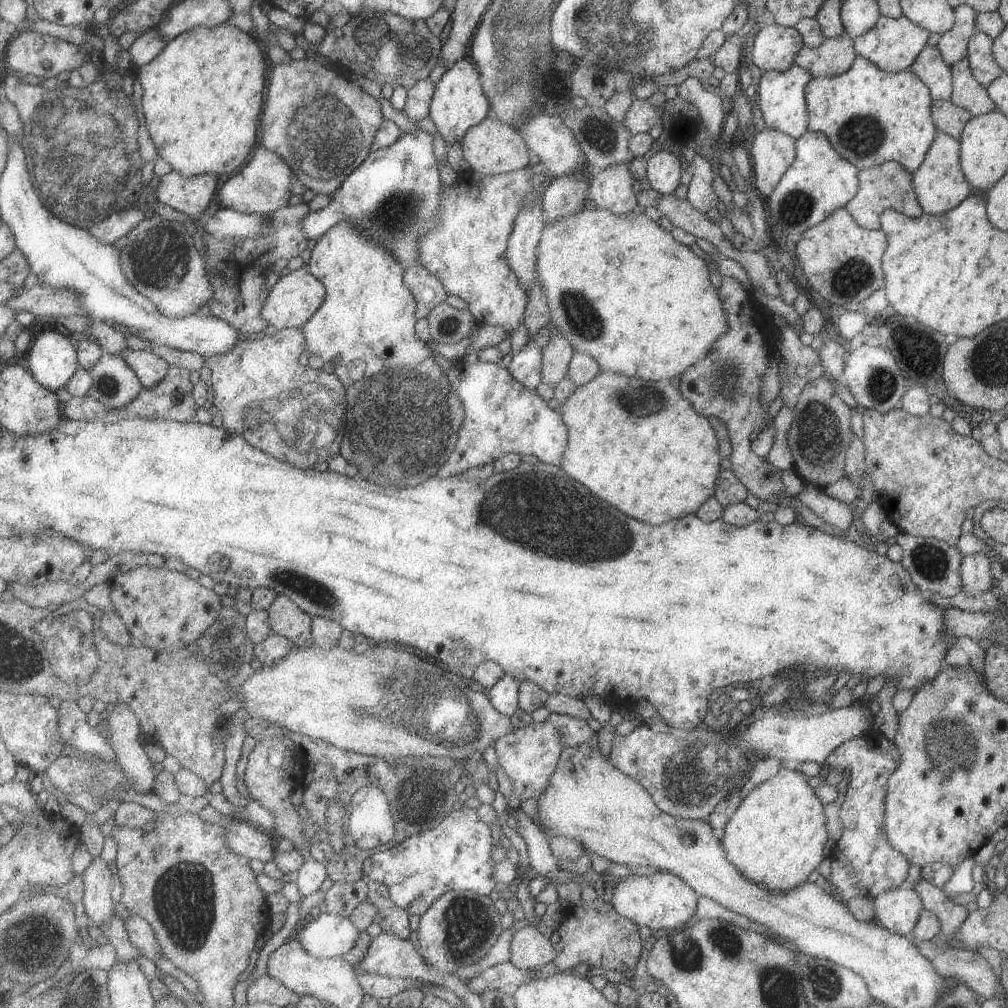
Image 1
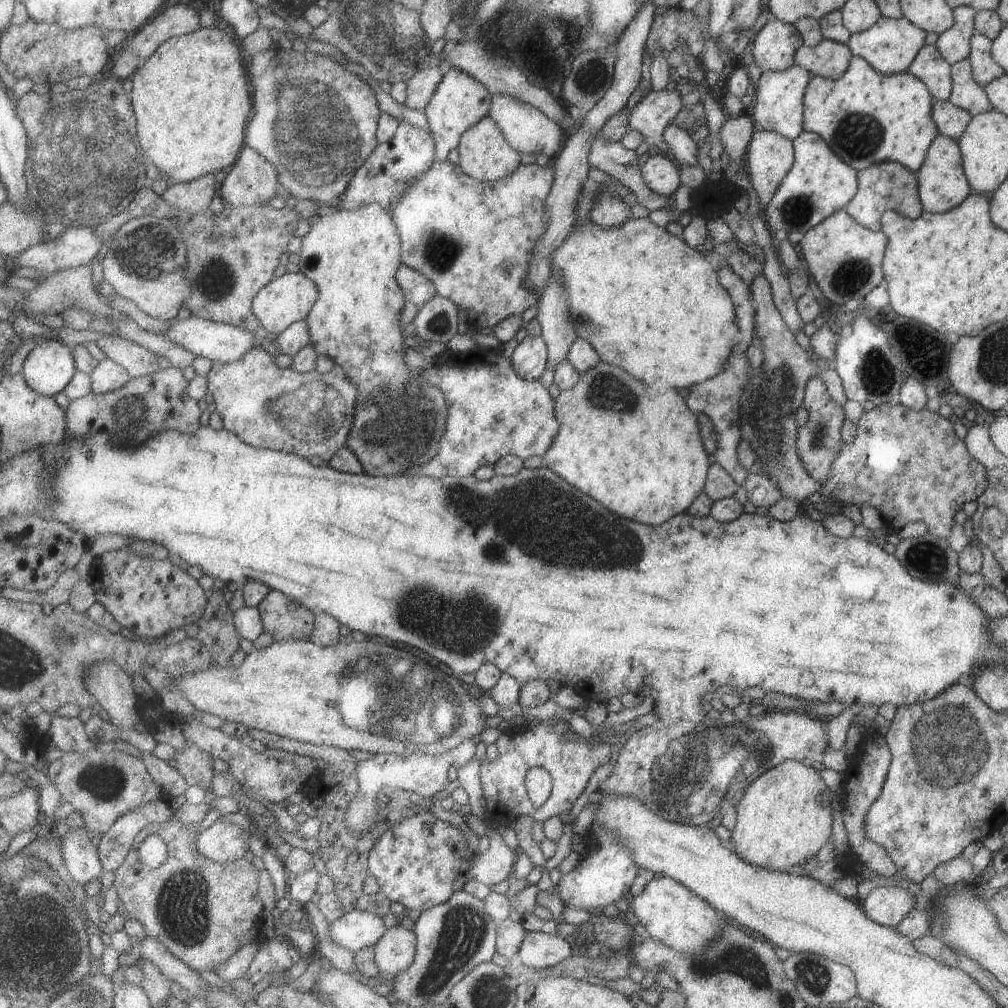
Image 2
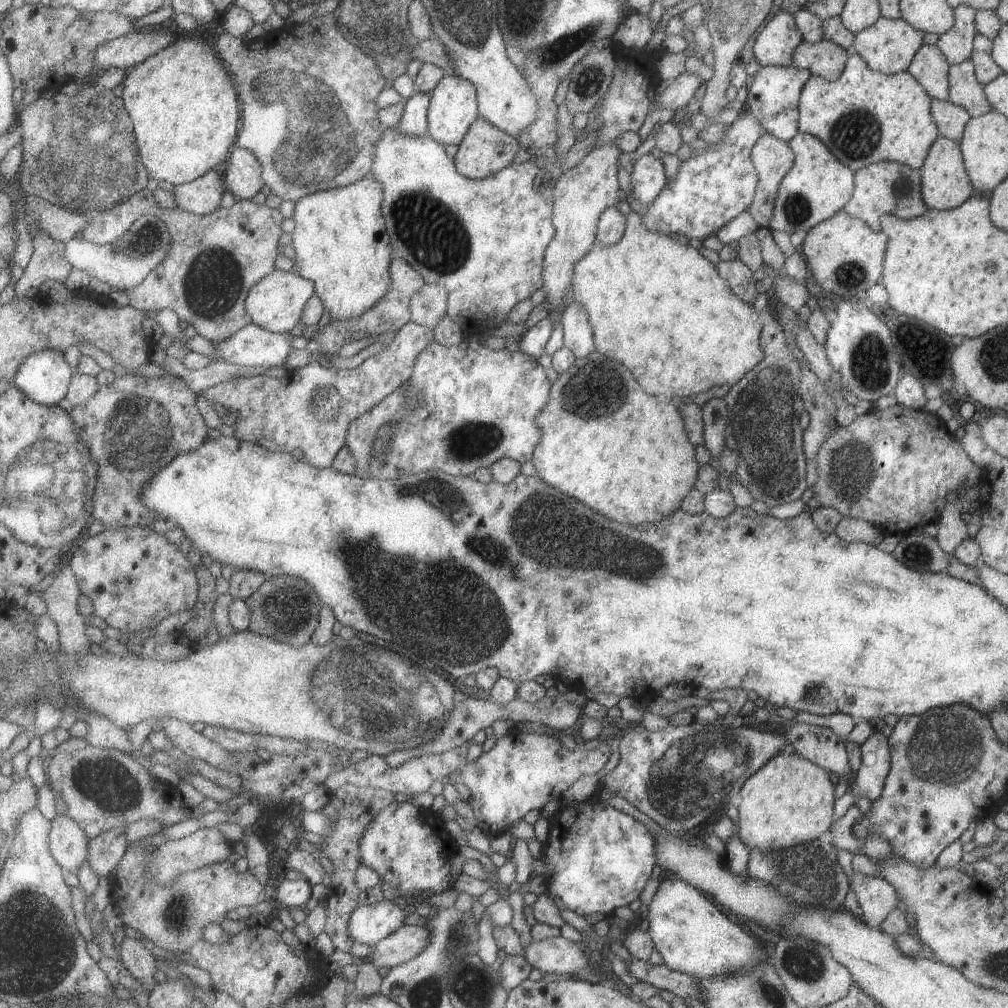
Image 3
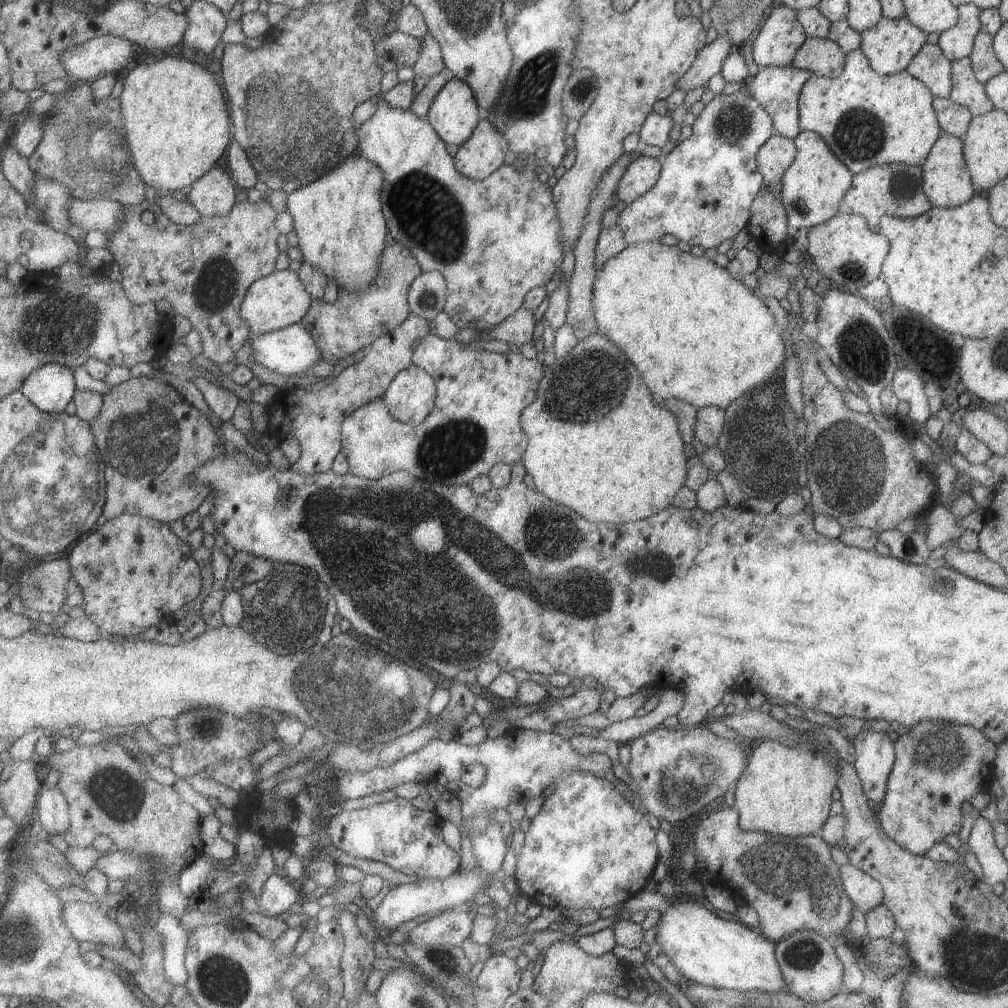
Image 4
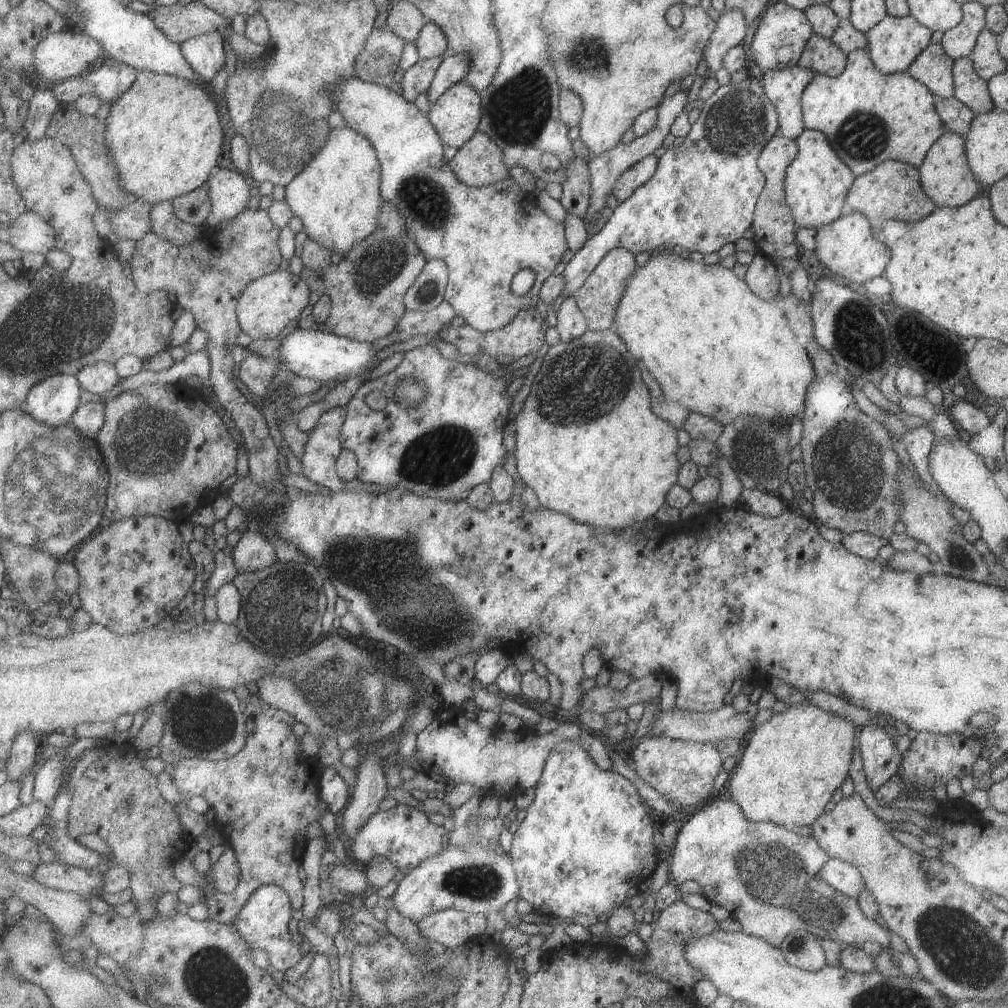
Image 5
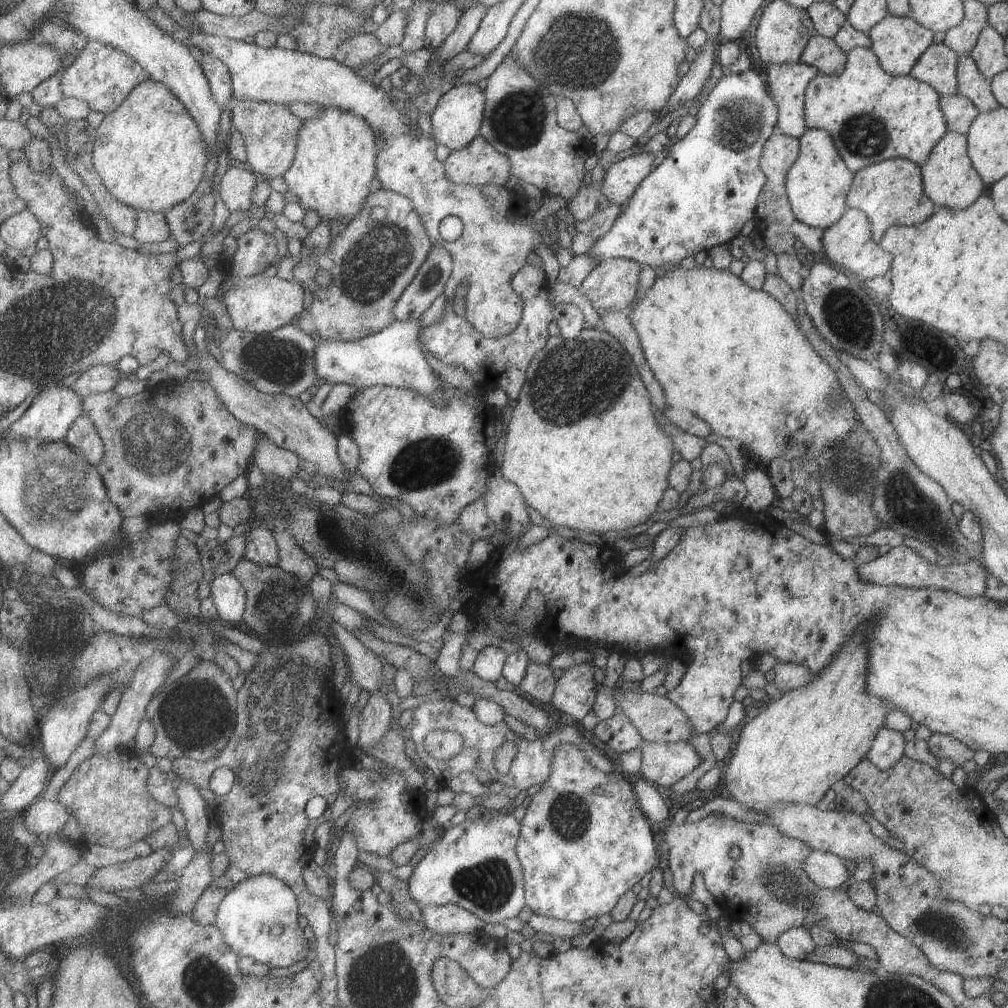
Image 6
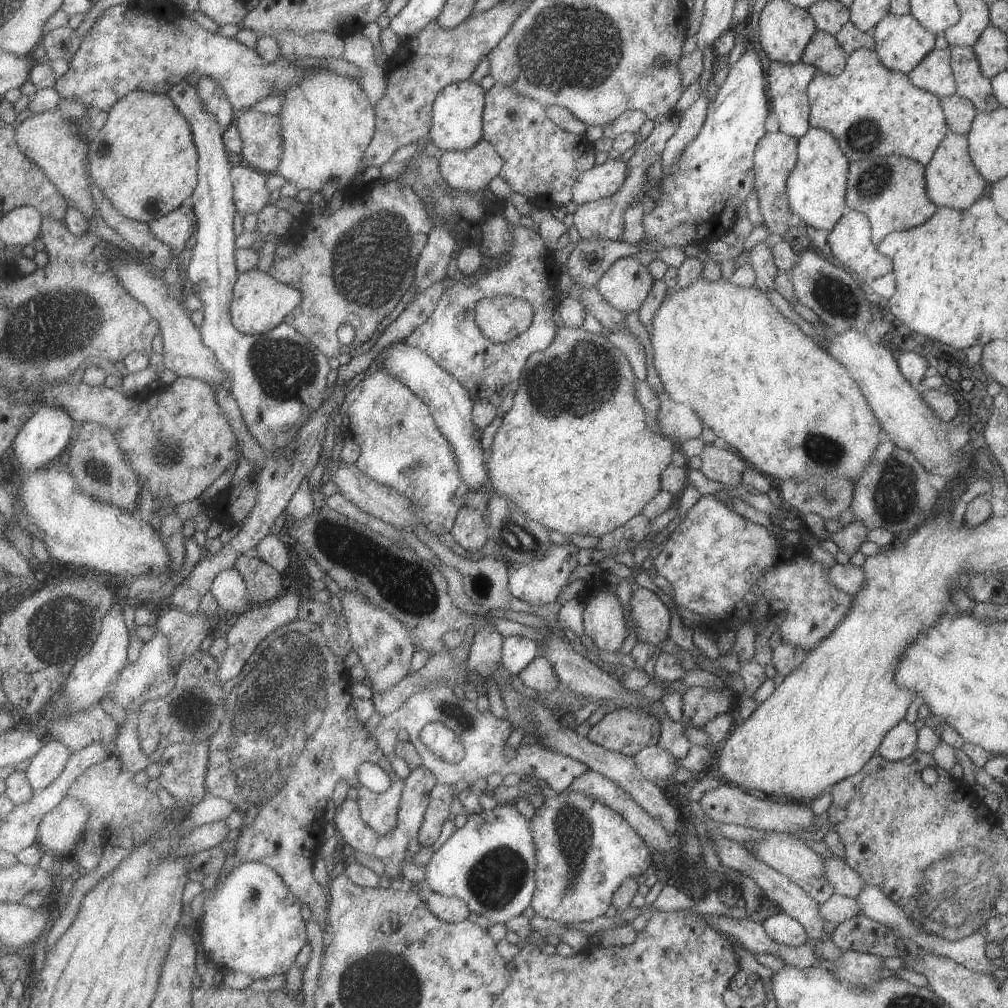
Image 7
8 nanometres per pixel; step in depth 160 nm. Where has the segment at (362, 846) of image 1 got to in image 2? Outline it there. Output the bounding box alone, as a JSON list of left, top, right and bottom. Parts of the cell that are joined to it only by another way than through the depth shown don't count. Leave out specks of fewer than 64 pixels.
[345,739,475,838]

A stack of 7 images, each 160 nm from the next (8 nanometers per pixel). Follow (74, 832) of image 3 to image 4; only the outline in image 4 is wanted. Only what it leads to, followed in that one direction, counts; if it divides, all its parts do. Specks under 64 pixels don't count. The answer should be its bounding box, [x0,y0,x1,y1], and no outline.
[36,786,72,836]

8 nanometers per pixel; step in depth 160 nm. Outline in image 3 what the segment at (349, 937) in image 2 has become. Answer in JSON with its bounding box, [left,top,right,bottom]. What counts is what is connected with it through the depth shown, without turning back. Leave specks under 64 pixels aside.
[349,900,407,946]

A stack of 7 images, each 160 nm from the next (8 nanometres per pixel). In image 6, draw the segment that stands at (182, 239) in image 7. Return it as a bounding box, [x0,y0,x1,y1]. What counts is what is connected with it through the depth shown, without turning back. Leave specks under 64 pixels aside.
[133,210,173,244]

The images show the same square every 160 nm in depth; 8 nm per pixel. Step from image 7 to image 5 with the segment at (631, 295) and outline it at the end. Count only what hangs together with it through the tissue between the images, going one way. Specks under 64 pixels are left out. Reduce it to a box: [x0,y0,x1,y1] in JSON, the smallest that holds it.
[572,247,635,331]

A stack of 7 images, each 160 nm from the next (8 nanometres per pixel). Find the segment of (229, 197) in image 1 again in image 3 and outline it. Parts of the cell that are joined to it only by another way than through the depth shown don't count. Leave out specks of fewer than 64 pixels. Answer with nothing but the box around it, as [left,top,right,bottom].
[224,144,266,200]

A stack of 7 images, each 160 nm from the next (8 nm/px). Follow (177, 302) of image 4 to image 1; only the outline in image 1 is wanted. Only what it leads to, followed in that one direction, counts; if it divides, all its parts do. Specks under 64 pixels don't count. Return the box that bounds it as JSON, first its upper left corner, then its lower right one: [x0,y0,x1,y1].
[201,203,310,336]

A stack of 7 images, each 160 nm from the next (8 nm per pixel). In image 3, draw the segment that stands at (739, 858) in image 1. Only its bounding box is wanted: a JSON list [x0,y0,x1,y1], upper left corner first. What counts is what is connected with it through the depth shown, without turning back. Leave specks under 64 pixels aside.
[737,751,833,853]

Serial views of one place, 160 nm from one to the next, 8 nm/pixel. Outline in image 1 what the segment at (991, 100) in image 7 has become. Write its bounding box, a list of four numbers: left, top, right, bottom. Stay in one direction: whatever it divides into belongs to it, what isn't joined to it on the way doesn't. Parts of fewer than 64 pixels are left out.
[950,58,996,116]

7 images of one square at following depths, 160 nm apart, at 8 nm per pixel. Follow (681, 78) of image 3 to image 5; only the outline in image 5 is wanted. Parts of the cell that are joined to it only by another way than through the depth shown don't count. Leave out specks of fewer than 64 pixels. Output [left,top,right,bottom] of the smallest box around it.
[703,10,747,75]

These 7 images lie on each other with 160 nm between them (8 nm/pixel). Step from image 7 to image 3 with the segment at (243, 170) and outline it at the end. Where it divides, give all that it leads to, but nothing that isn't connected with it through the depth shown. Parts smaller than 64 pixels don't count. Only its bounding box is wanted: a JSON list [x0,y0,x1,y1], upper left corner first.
[173,169,227,216]

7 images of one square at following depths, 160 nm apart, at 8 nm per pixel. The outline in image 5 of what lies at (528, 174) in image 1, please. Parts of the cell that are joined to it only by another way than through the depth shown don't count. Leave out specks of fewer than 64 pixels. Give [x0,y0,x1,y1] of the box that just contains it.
[334,77,566,333]

